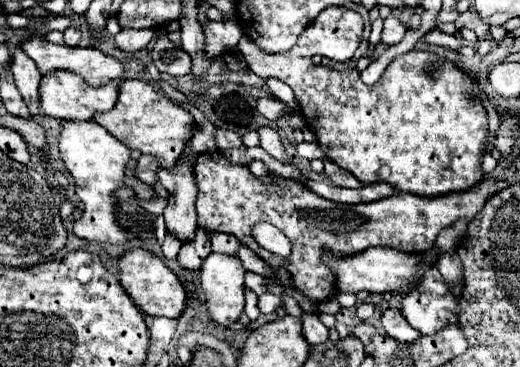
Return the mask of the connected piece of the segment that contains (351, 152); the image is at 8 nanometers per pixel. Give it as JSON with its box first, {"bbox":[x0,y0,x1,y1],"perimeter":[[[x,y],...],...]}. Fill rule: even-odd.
{"bbox":[239,37,487,197],"perimeter":[[[241,37],[239,51],[243,53],[247,67],[263,77],[277,77],[287,83],[303,109],[303,119],[309,129],[315,131],[317,143],[341,169],[353,173],[363,185],[371,183],[389,183],[401,193],[413,193],[419,197],[439,197],[447,193],[467,191],[473,185],[479,185],[483,179],[481,163],[483,151],[487,141],[487,111],[481,103],[471,99],[471,79],[461,73],[451,61],[435,71],[427,73],[425,65],[435,61],[437,55],[425,51],[409,51],[399,59],[393,59],[385,69],[383,77],[377,81],[375,87],[367,87],[359,79],[357,69],[335,71],[323,65],[315,65],[309,57],[297,57],[291,51],[283,53],[269,53],[253,45],[247,37]]]}

